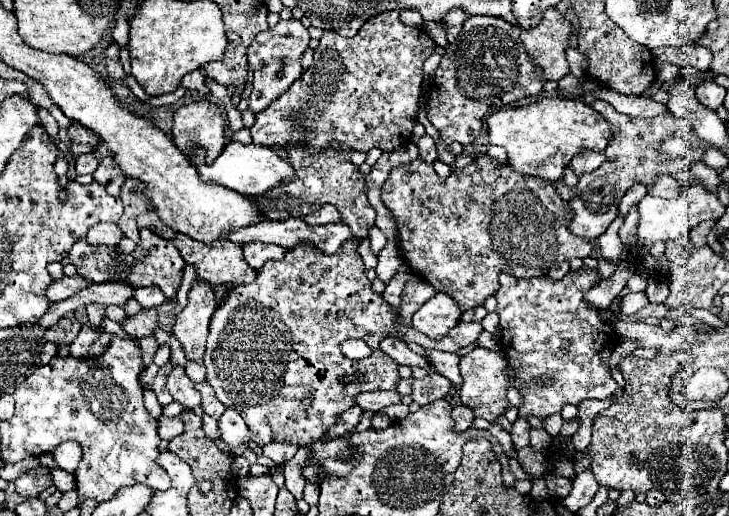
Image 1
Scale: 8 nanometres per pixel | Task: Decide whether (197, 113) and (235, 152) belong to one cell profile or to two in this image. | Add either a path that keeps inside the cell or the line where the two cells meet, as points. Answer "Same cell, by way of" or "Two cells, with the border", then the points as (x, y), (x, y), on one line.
Two cells, with the border (188, 156), (189, 153), (194, 151), (194, 148), (202, 147), (205, 150), (207, 163), (212, 163), (224, 151), (224, 148), (229, 144), (229, 140)

